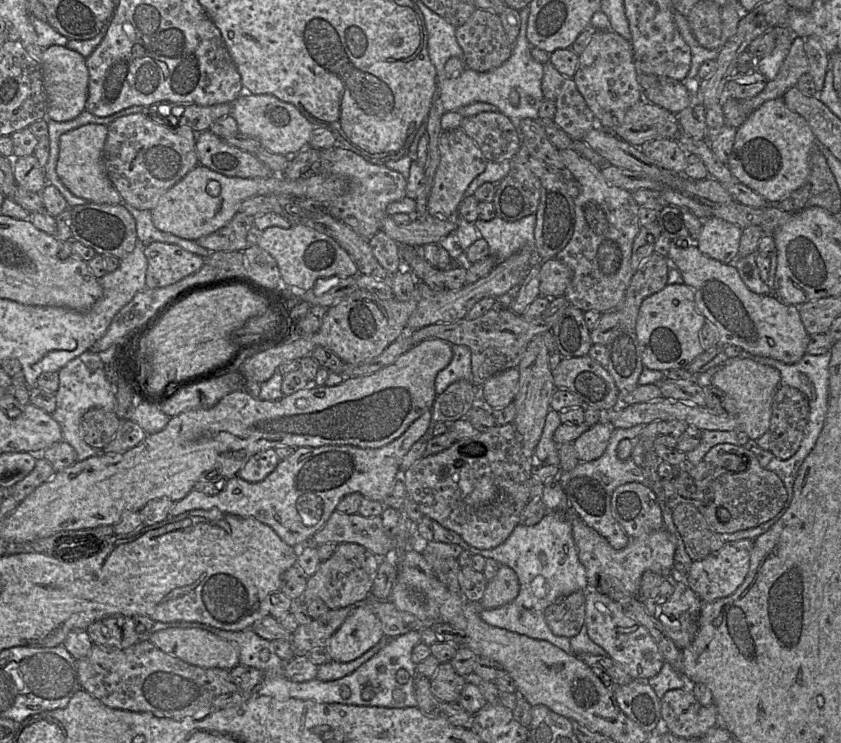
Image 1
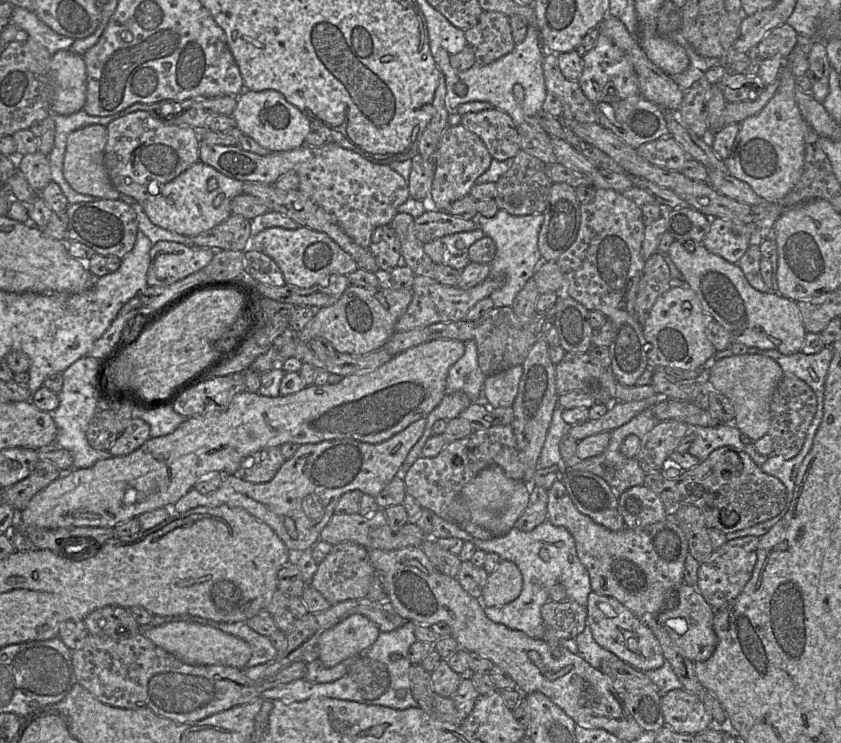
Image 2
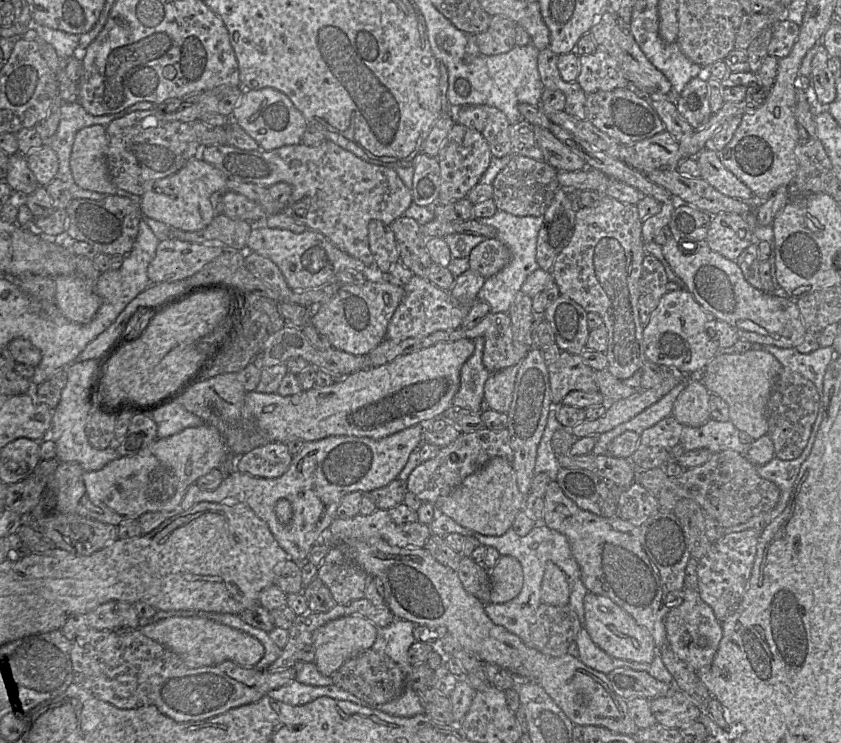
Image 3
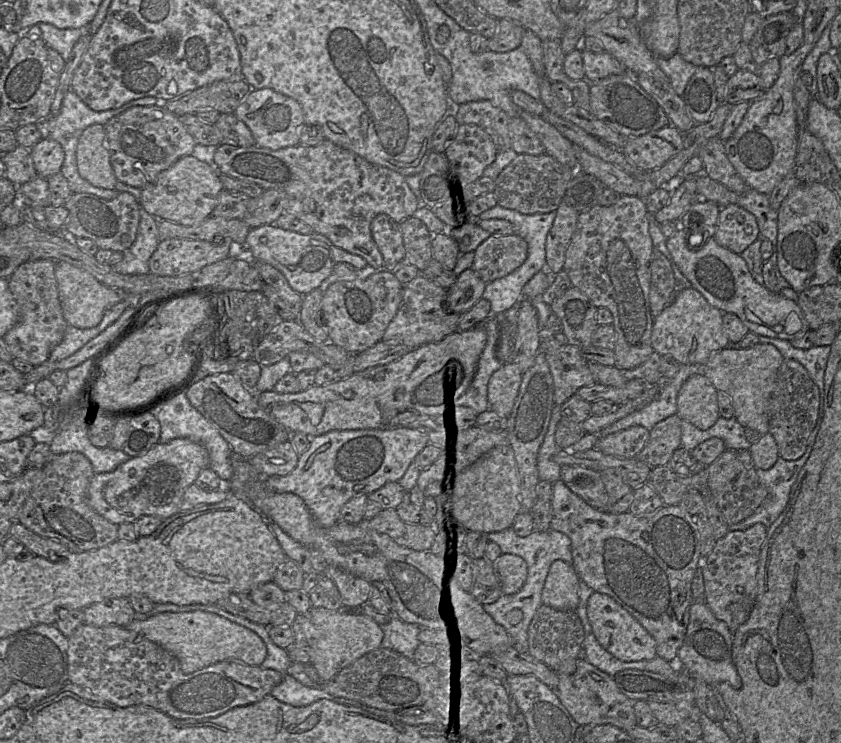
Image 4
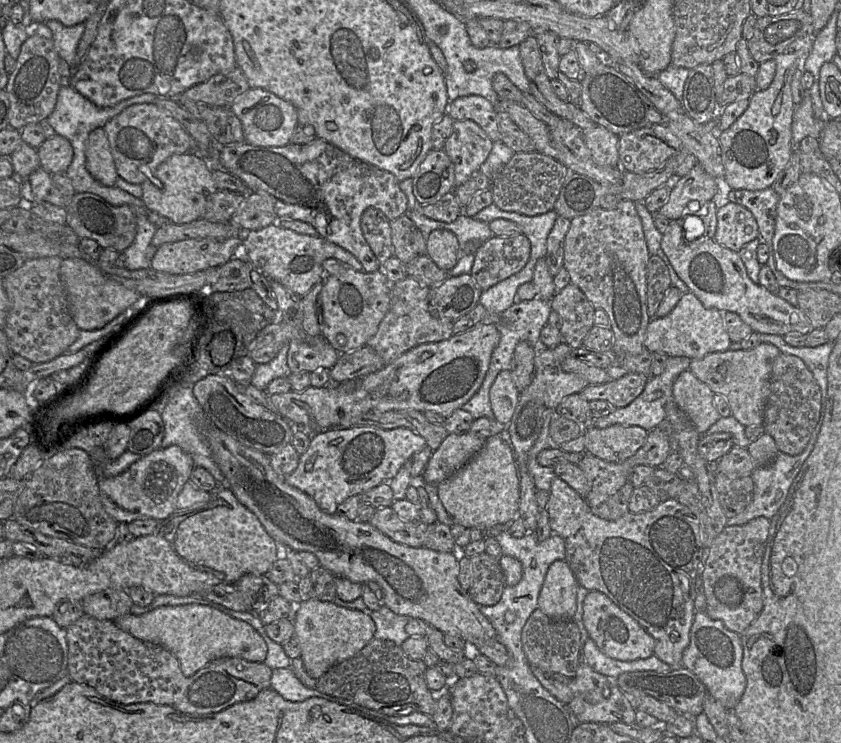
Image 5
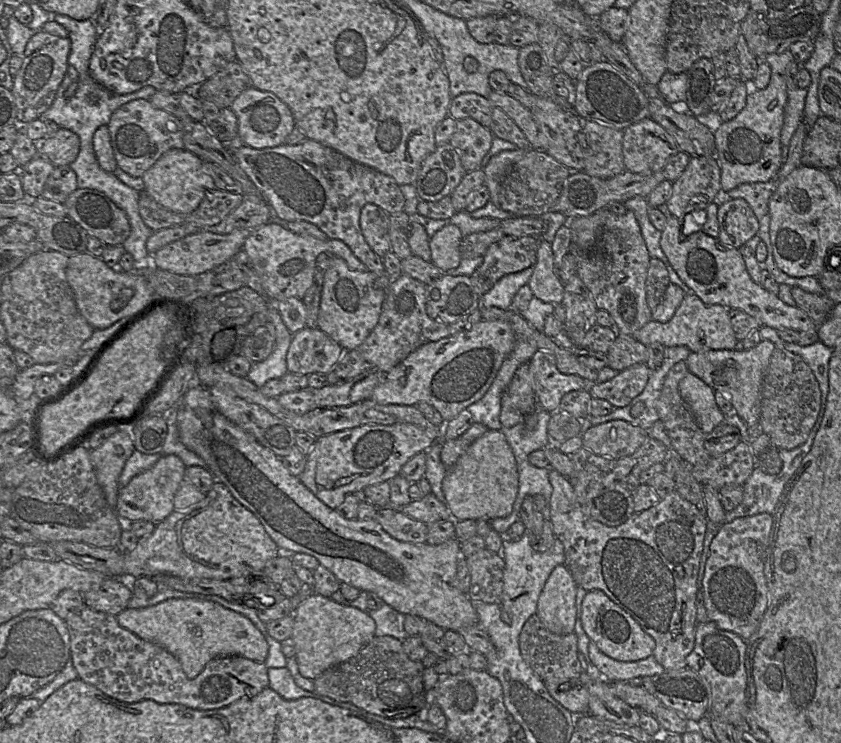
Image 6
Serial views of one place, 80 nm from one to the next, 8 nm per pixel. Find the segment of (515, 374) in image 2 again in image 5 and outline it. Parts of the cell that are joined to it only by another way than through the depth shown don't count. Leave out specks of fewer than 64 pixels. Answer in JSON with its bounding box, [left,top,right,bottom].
[489,370,520,425]

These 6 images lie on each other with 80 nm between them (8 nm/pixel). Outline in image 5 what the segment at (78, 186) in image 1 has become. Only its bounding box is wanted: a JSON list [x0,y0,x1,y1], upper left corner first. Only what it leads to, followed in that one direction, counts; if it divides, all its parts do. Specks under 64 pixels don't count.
[85,128,118,186]

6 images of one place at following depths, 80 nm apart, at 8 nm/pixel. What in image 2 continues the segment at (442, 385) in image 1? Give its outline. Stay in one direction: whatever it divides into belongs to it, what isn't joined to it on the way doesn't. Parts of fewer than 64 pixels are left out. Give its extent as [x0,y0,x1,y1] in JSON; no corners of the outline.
[445,341,486,403]

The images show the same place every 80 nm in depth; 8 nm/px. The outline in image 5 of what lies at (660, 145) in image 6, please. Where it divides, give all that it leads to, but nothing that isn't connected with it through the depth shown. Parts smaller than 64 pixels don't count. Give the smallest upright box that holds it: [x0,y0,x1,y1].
[619,123,681,173]

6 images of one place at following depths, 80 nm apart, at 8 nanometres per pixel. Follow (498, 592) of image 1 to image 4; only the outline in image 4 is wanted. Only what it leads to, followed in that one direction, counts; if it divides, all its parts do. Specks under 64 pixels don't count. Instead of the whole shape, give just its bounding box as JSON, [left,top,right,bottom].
[494,554,527,594]

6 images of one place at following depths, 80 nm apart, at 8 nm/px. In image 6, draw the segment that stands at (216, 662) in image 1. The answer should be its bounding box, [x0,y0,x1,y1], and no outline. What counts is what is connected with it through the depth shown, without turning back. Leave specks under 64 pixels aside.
[116,599,268,679]

